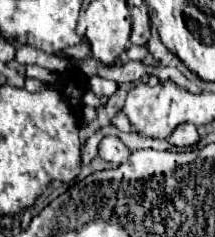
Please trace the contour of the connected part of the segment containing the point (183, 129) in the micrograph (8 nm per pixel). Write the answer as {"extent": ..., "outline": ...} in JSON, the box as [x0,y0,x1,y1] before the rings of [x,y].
{"extent":[167,124,199,148],"outline":[[[179,124],[179,126],[175,128],[175,132],[173,132],[167,140],[169,140],[169,144],[183,148],[183,146],[193,146],[193,144],[197,144],[197,142],[199,142],[199,134],[197,134],[195,124]]]}

